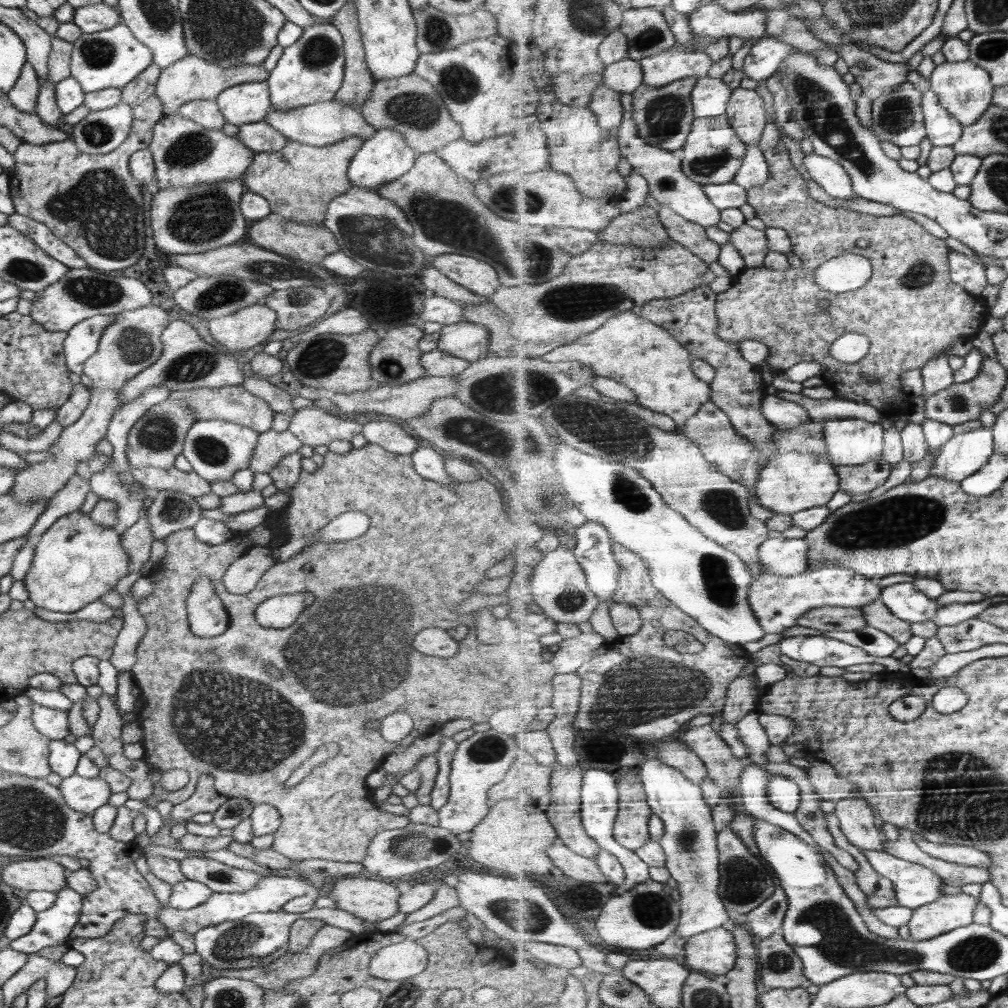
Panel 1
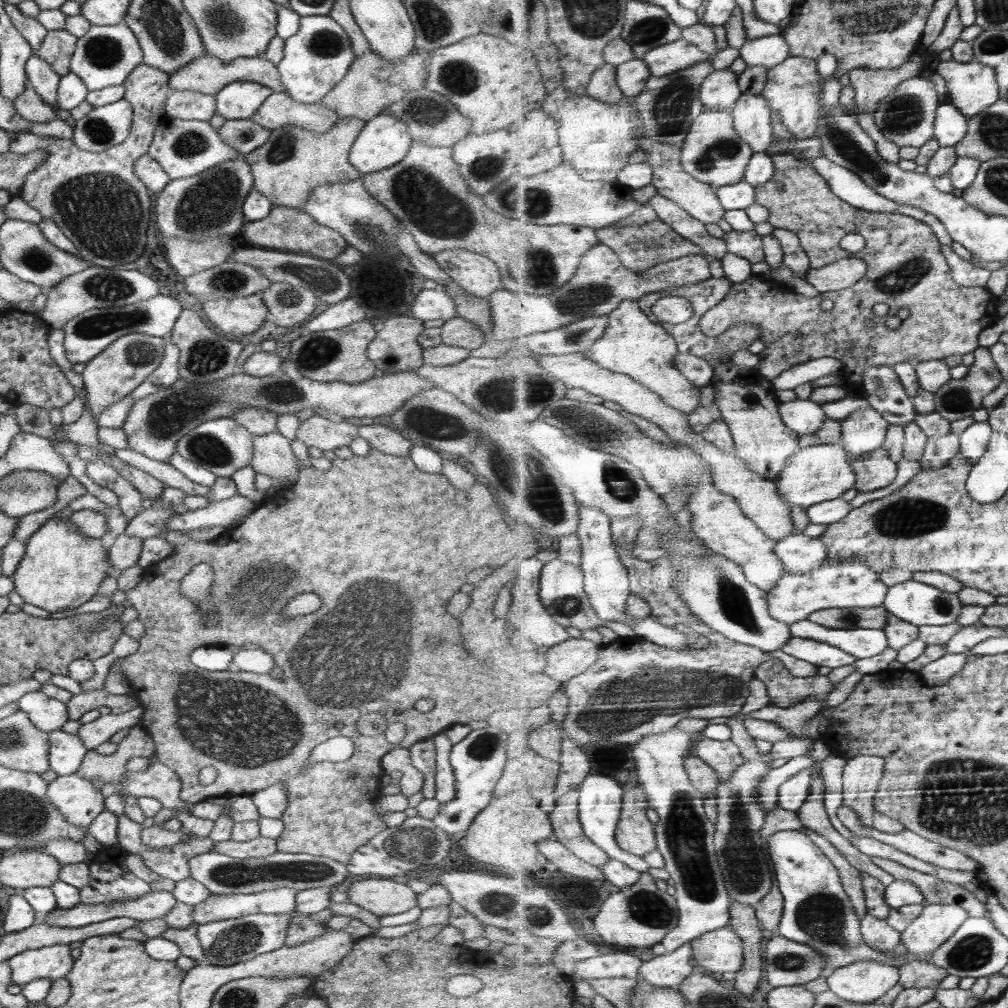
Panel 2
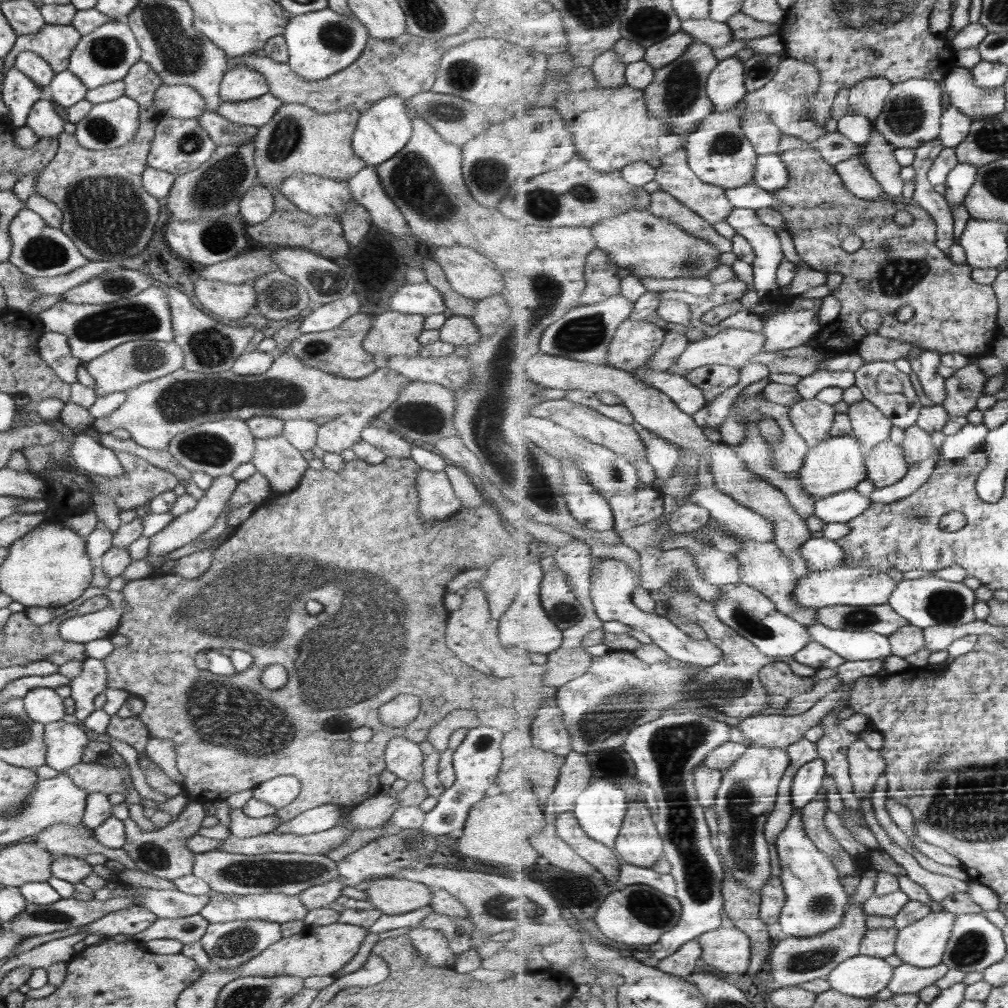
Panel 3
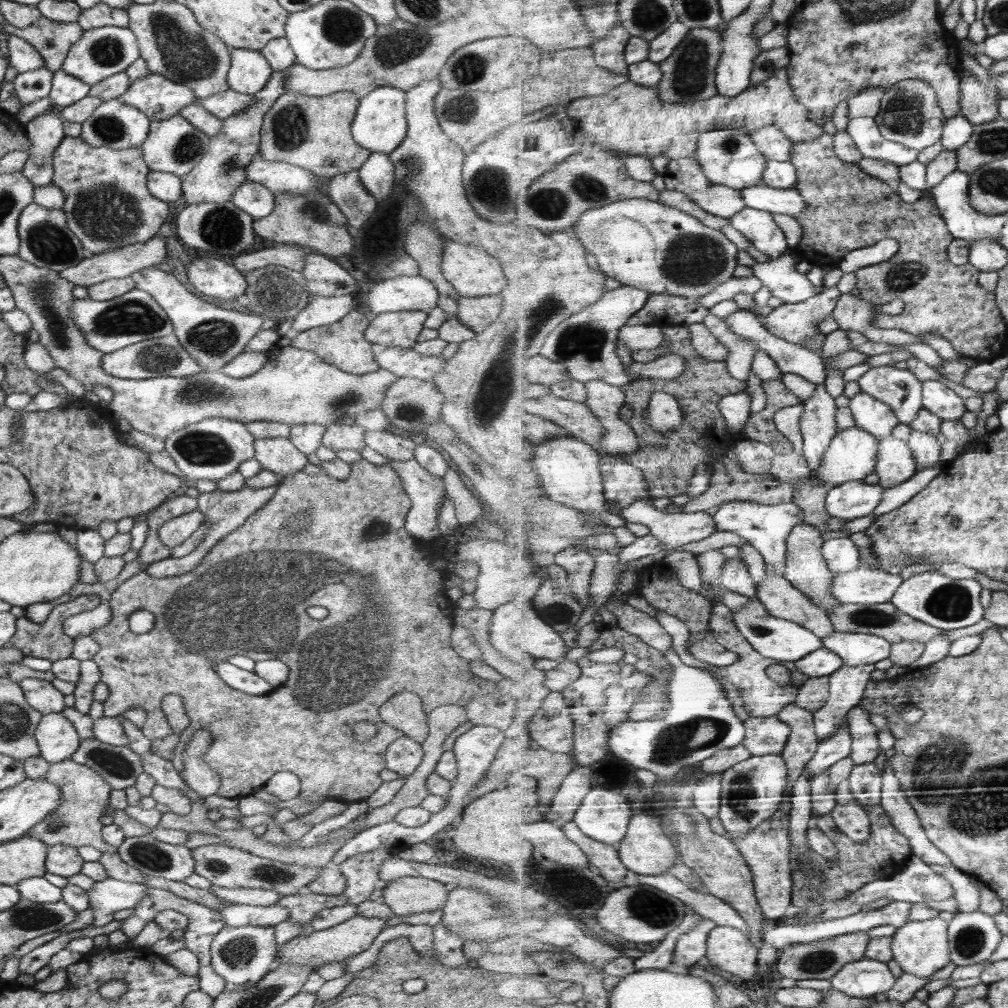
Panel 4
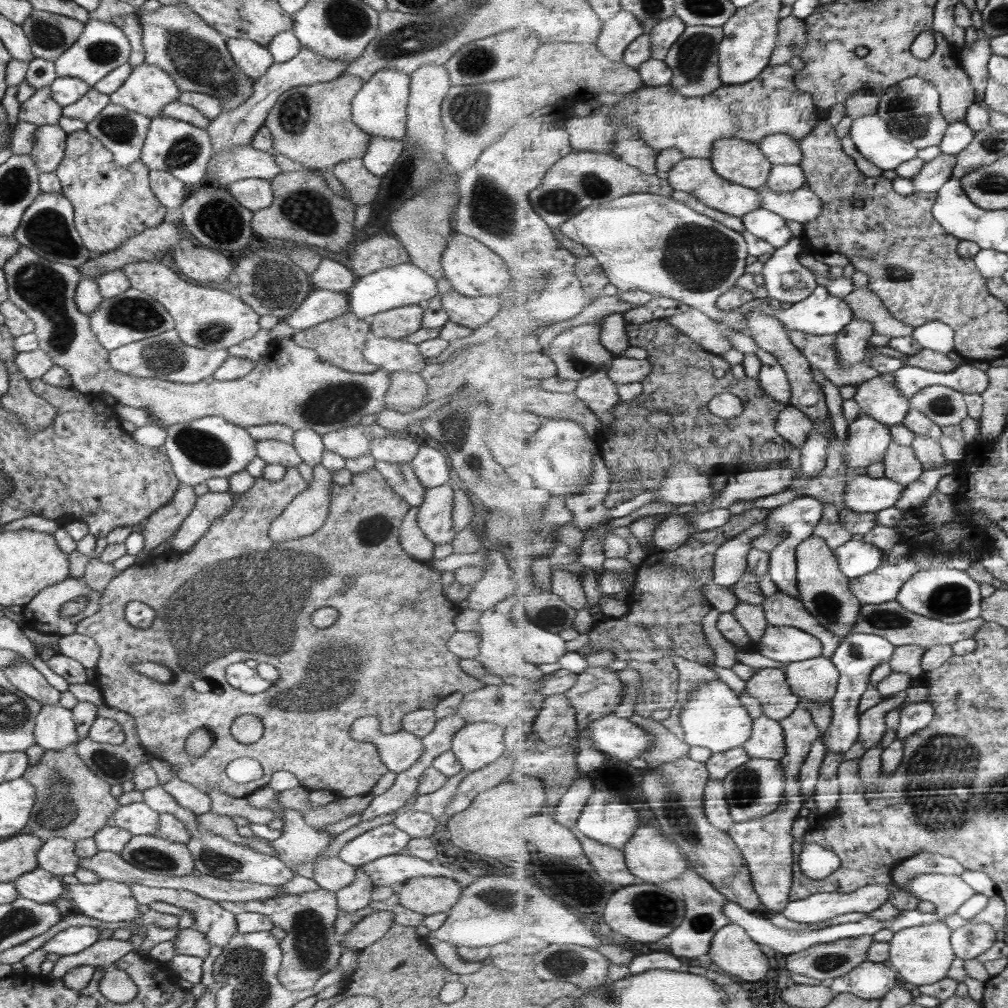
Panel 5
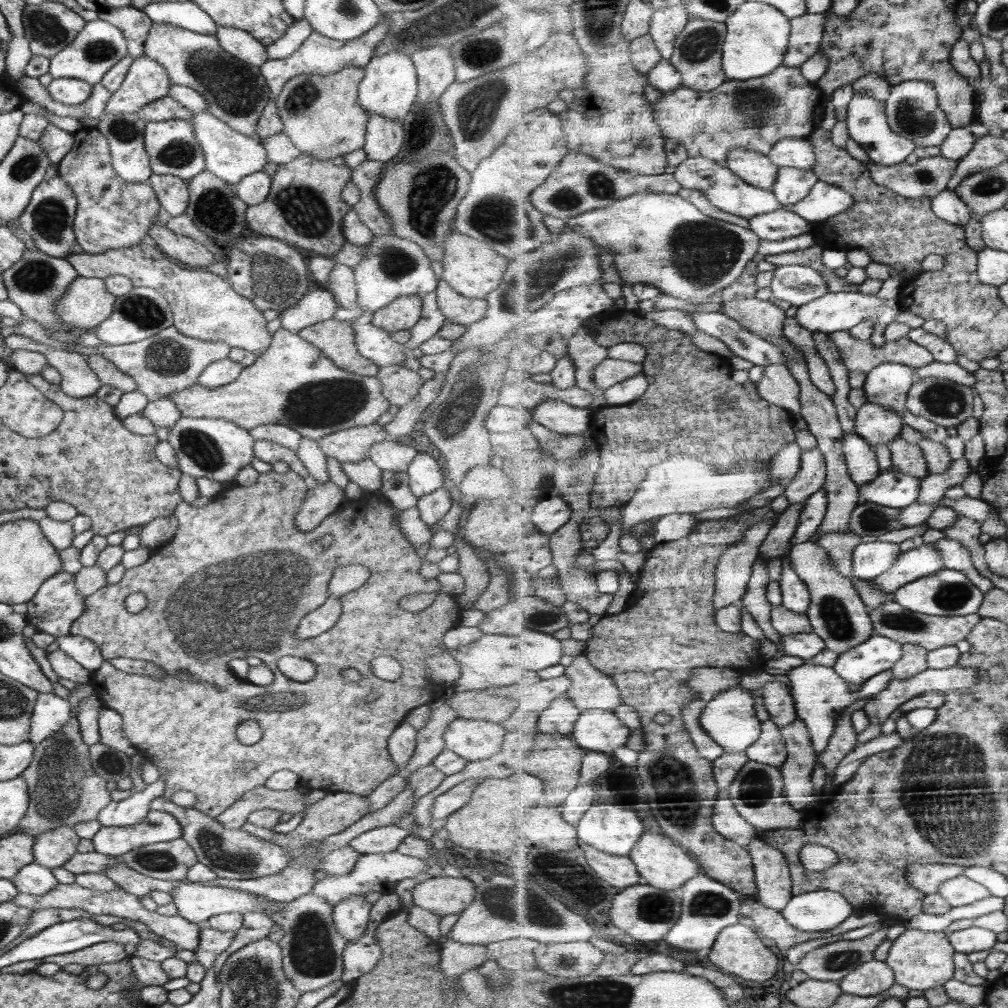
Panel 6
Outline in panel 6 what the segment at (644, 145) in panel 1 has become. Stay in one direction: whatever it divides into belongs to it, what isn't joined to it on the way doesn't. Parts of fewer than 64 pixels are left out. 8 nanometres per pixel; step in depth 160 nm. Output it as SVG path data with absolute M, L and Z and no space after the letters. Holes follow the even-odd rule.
M690 157L675 172L683 188L698 189L707 194L709 199L722 210L744 218L754 218L766 213L773 213L784 207L773 189L764 189L746 182L742 175L736 174L730 167L708 157Z

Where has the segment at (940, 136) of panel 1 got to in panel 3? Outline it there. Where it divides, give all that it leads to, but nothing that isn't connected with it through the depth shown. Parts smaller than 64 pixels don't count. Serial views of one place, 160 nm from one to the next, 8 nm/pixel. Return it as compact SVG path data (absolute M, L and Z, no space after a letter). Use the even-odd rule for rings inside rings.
M952 105L945 109L940 138L943 144L947 148L957 148L963 144L972 133L974 121L960 107Z

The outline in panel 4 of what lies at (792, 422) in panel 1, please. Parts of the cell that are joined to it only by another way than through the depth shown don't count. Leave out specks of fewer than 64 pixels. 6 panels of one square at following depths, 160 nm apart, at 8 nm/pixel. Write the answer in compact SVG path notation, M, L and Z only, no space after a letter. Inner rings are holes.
M827 383L819 384L817 393L805 403L801 422L805 436L804 455L813 471L822 466L825 452L838 436L838 409L836 398L827 390Z

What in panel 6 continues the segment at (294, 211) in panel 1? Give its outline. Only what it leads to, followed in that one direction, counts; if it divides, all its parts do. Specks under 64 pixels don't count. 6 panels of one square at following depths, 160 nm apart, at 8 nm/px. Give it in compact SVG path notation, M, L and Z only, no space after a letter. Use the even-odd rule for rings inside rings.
M347 67L327 76L300 74L283 86L277 96L278 116L284 124L284 134L301 154L328 160L364 147L370 117L358 102L358 89L364 74L362 67Z

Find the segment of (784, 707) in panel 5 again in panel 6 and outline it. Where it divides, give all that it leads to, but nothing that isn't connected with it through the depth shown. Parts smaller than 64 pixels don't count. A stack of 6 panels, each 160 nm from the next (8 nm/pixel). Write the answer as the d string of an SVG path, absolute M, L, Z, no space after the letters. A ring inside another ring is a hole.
M779 680L769 681L763 686L761 693L775 723L785 727L800 720L796 698L792 688L786 683Z

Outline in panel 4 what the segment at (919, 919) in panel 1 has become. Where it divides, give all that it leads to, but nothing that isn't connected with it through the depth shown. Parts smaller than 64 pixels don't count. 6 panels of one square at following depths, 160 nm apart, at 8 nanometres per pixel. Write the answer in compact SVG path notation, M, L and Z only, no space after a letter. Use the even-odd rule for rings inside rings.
M940 917L909 922L906 926L899 928L893 936L894 959L901 965L903 971L914 976L920 976L920 978L936 976L940 970L946 969L946 966L953 962L950 928L950 922Z

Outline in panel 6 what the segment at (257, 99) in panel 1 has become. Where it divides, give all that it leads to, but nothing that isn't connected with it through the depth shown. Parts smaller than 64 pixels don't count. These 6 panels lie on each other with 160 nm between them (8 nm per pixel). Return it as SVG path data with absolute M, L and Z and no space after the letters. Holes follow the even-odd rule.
M218 26L215 37L222 50L248 65L259 68L270 59L265 47L244 30Z

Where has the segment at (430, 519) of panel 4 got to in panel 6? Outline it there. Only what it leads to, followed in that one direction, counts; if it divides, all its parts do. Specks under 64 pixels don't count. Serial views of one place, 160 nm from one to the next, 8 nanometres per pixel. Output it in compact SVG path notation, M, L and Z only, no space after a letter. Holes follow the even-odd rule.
M381 471L382 488L380 494L396 510L404 511L416 507L418 498L409 488L407 471Z

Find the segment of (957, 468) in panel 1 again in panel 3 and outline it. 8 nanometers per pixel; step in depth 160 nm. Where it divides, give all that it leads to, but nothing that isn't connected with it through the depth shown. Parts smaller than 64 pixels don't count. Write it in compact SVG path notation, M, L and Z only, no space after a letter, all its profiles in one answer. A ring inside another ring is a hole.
M984 422L965 426L958 434L948 436L946 444L940 452L942 459L961 459L985 450L991 428Z

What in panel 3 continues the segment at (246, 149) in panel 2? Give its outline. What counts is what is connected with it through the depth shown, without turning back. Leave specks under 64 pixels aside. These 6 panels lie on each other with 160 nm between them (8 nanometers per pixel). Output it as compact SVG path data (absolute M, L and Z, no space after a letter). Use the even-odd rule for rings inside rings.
M203 110L196 120L217 146L244 145L244 143L250 143L258 135L258 127L230 122L221 114L209 110Z

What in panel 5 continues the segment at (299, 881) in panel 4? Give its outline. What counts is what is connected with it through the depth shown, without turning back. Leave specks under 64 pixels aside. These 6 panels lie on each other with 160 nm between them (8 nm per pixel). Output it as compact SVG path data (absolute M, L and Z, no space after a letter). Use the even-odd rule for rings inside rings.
M160 784L154 788L149 788L143 794L143 802L158 814L173 814L190 831L191 839L187 842L188 850L194 859L194 866L202 874L223 878L224 880L237 880L238 882L257 882L258 884L267 884L268 886L281 886L292 880L296 874L286 866L285 862L276 857L265 853L260 853L245 847L228 842L225 838L212 834L209 830L202 828L197 821L197 814L180 806L176 799L168 794Z

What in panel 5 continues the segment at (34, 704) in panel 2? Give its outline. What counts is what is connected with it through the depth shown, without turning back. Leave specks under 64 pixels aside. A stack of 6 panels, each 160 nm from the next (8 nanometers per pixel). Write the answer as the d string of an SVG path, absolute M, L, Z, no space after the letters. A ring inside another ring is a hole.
M15 662L4 670L8 680L26 696L37 700L41 705L59 704L61 692L50 686L46 677L30 662Z

